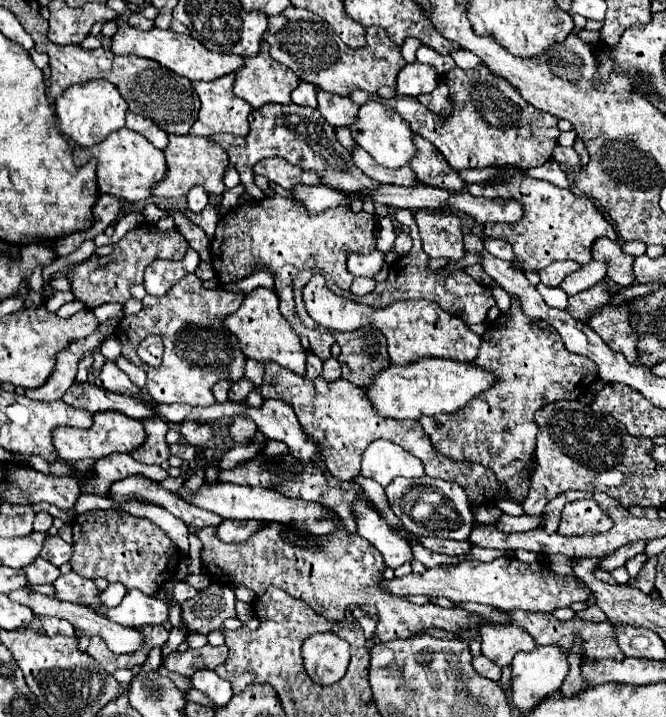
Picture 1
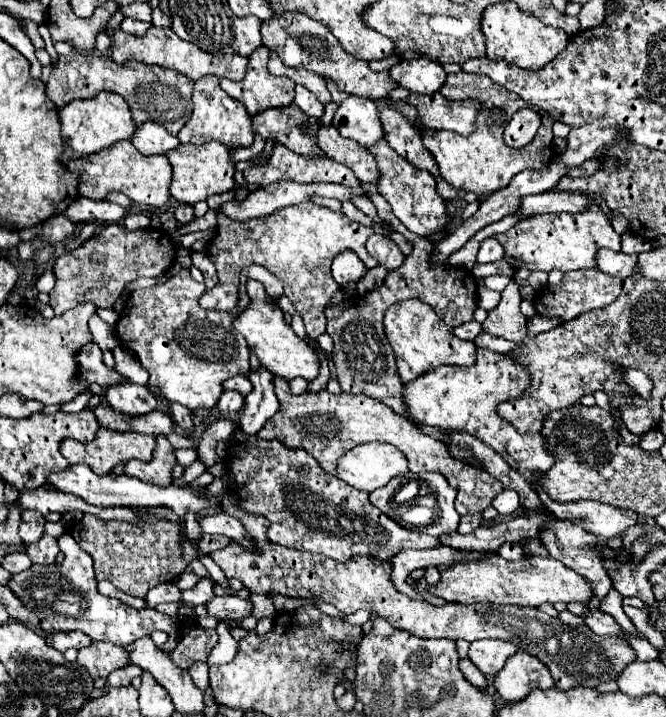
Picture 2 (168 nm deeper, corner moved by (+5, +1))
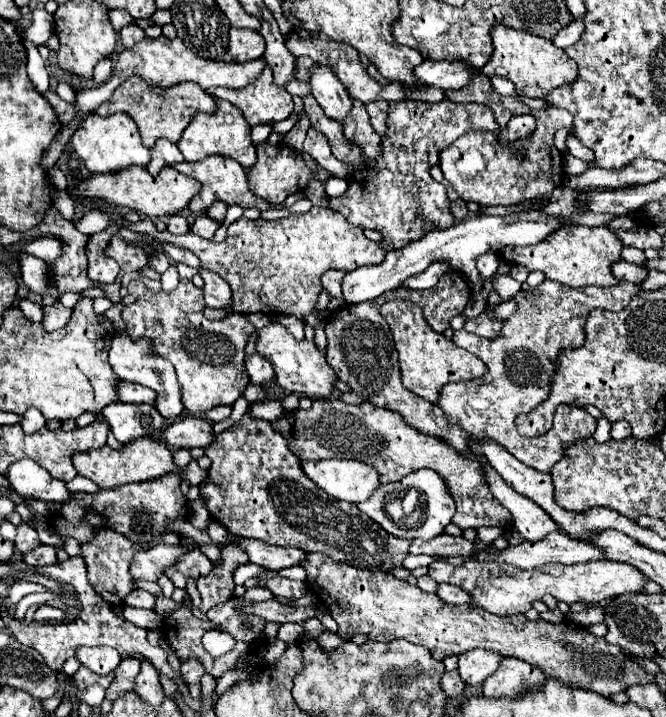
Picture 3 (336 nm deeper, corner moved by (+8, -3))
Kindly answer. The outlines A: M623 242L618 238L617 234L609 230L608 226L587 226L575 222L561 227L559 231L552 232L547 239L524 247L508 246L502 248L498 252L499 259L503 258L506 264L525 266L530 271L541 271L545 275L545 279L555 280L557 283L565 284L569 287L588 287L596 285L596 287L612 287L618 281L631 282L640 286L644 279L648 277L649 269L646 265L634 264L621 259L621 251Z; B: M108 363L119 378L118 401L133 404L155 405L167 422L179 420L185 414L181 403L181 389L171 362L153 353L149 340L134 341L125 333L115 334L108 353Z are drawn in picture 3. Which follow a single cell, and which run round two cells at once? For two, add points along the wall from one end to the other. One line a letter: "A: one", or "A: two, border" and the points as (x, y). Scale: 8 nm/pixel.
A: two, border (621, 259), (618, 259), (610, 266), (611, 273), (618, 280)
B: two, border (119, 379), (137, 382), (149, 387), (155, 393), (155, 404)

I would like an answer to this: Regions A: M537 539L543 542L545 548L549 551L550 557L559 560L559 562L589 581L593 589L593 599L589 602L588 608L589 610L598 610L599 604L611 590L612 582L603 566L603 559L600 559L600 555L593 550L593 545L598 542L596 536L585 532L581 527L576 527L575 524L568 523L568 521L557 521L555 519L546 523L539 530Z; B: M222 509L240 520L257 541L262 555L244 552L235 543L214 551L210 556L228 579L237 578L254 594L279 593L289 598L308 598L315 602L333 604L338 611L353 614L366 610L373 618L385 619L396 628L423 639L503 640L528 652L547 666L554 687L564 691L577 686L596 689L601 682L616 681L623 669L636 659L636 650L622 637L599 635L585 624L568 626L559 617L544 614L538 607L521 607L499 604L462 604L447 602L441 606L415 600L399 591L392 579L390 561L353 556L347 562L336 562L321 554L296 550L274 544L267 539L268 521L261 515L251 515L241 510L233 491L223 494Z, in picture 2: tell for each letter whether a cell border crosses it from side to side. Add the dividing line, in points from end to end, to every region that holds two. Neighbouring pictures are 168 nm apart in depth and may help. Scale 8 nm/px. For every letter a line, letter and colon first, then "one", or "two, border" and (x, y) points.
A: one
B: one

